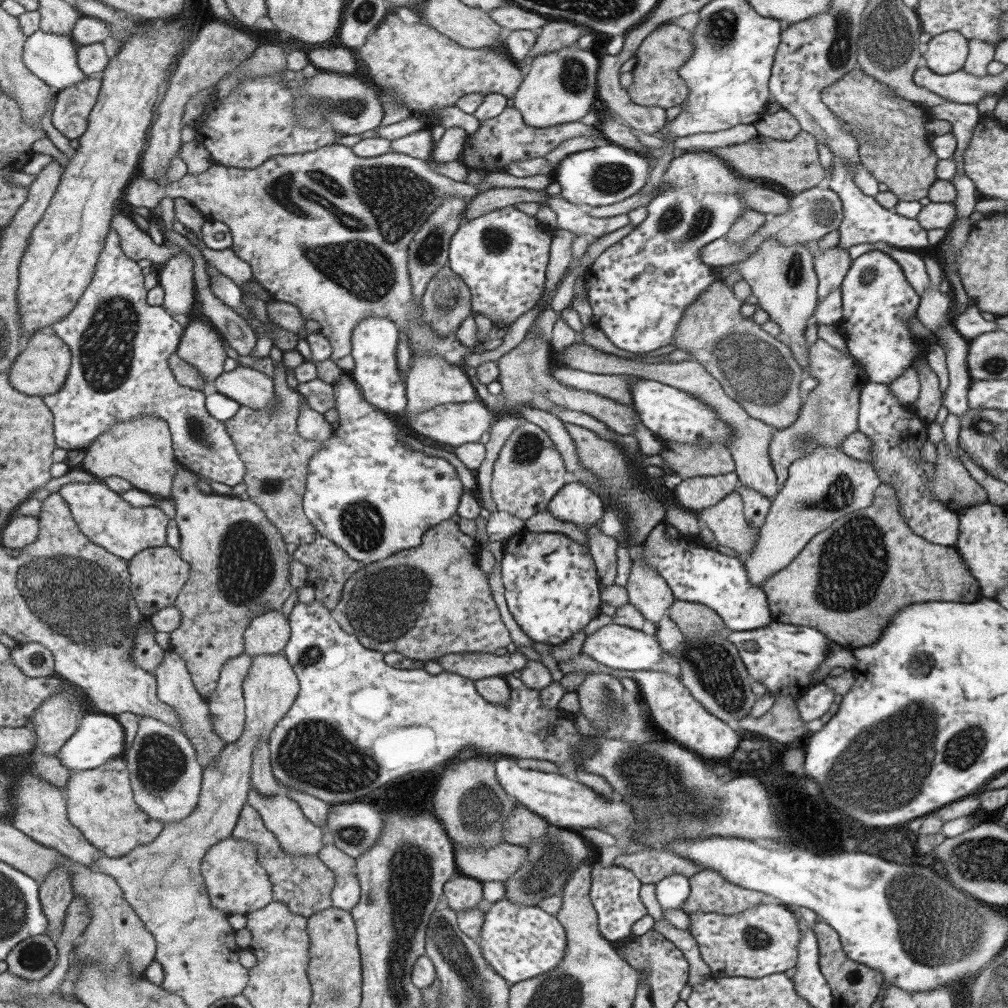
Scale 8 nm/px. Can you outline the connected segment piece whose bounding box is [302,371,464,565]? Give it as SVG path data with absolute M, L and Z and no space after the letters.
M342 371L331 386L338 426L332 430L329 439L319 444L315 455L309 457L302 511L314 526L317 536L328 538L352 560L369 565L399 550L421 544L419 538L430 526L455 514L464 488L455 468L447 460L425 456L406 447L401 441L405 434L395 424L396 416L375 408L365 400L349 372Z

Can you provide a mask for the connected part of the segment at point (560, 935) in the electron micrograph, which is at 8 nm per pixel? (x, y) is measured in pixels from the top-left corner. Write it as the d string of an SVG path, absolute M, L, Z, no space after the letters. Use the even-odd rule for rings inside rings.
M506 898L487 906L477 944L479 944L480 953L487 966L511 984L553 970L555 965L559 965L559 959L563 959L563 953L566 949L563 928L553 915L546 914L537 906L527 907L513 904Z

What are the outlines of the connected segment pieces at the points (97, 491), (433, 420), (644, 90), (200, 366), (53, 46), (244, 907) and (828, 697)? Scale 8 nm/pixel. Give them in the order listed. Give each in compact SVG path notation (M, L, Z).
M69 482L56 492L68 506L77 528L93 544L125 560L131 560L145 548L166 544L166 526L169 518L158 507L131 507L115 492L100 482Z
M451 403L434 406L413 417L405 417L405 419L415 433L455 448L461 444L478 442L484 433L488 433L497 417L481 403Z
M673 23L659 25L650 32L636 48L635 65L631 70L632 83L626 90L631 102L642 107L659 107L662 109L677 106L688 97L688 86L677 76L677 71L688 62L693 45L690 32Z
M191 313L174 353L209 382L223 372L226 355L221 344L221 336L211 323Z
M37 29L26 37L23 50L22 61L27 70L50 88L60 91L87 78L78 70L75 44L69 34L44 33Z
M233 837L220 840L208 848L200 862L200 875L213 909L223 915L249 915L271 901L271 885L264 868L256 859L253 843Z
M823 682L803 692L796 701L796 709L802 722L818 719L824 715L831 702L833 702L833 691Z

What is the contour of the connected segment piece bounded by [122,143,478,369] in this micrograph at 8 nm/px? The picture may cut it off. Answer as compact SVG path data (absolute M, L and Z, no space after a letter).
M335 143L321 146L311 152L272 156L265 160L264 163L257 166L257 168L226 167L213 162L199 174L192 175L186 172L179 180L161 185L158 185L152 180L145 180L136 173L135 177L133 176L126 185L122 198L131 208L145 207L149 210L152 210L161 198L184 198L185 200L188 200L200 214L206 218L206 220L218 221L227 225L232 238L230 249L241 258L241 260L247 262L252 272L252 278L257 283L261 284L272 300L283 301L296 306L304 319L315 320L315 322L319 324L319 332L327 338L331 345L331 360L337 360L338 358L343 358L343 356L350 354L351 331L352 328L356 327L356 324L360 320L368 319L369 317L383 317L394 322L398 332L407 336L412 356L424 355L425 353L431 353L432 355L438 354L449 364L464 369L465 365L463 363L463 358L467 356L467 354L474 352L474 350L468 346L463 346L456 339L453 332L446 334L446 336L438 336L430 324L422 320L420 303L419 301L414 302L414 300L412 300L412 284L409 282L406 256L408 244L411 242L413 235L427 220L427 217L433 213L433 210L437 208L437 205L441 204L441 201L446 198L446 196L460 196L461 198L469 199L478 193L476 185L477 184L469 185L463 183L463 181L458 182L451 180L441 174L435 173L427 167L425 160L416 159L412 156L389 151L385 154L381 154L381 156L361 158L355 156L349 147Z

